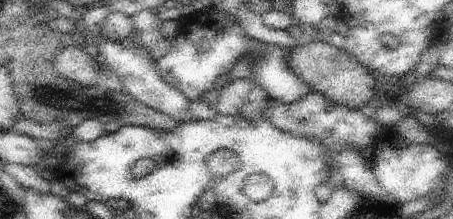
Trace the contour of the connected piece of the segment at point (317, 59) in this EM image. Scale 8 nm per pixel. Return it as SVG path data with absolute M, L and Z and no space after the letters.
M315 40L311 44L299 46L289 52L291 70L309 85L312 91L322 94L336 105L350 109L362 109L373 104L375 97L375 79L358 60L354 59L345 49L339 50L328 41Z

